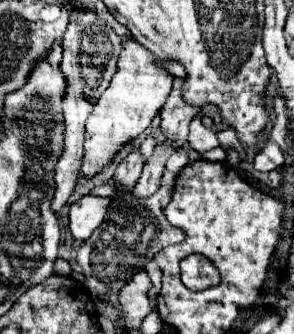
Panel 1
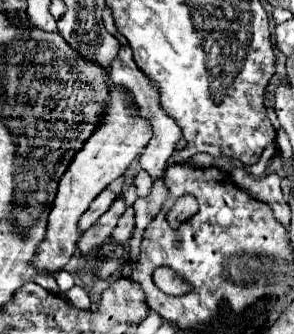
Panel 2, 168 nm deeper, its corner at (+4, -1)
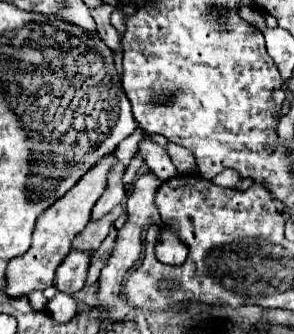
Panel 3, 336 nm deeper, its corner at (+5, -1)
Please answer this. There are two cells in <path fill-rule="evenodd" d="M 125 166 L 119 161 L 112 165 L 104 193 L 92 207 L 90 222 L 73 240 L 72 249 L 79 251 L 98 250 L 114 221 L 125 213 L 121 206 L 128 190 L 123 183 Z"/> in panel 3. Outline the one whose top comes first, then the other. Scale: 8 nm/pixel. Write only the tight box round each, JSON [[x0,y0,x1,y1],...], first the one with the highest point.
[[91,161,128,221],[72,205,125,251]]

